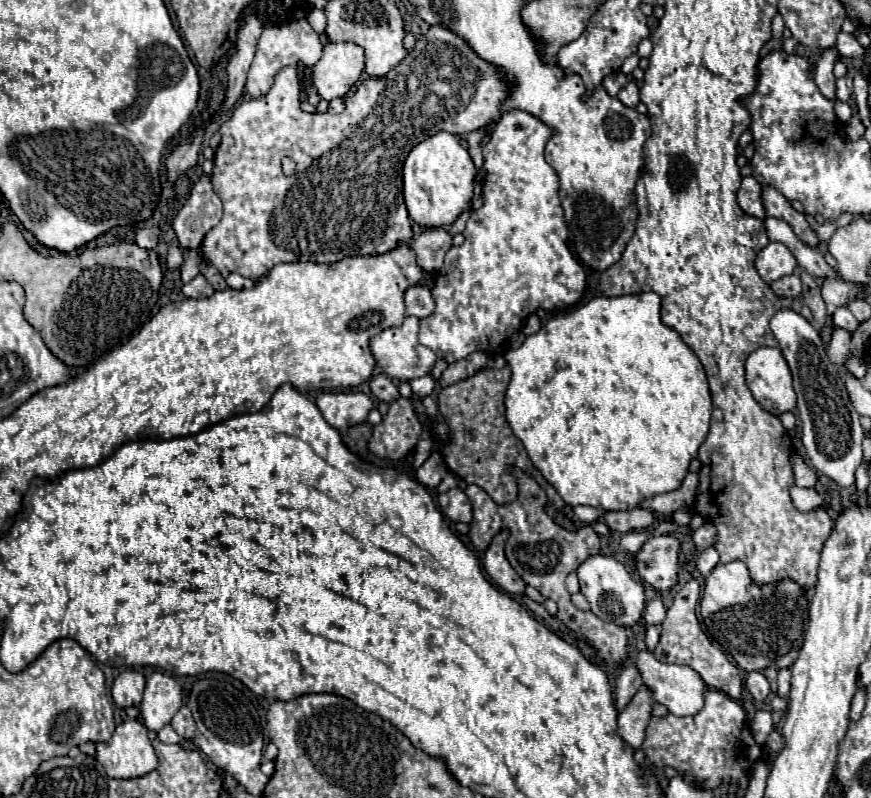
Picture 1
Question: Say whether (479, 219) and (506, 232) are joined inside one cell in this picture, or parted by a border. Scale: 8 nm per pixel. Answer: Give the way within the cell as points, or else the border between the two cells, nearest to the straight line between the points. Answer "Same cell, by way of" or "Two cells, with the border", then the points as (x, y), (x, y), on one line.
Same cell, by way of (491, 212)

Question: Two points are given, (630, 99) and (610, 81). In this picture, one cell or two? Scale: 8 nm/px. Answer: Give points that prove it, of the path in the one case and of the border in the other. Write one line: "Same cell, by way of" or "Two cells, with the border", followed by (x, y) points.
Two cells, with the border (618, 97), (620, 90), (622, 90), (622, 88), (626, 86), (630, 78)

